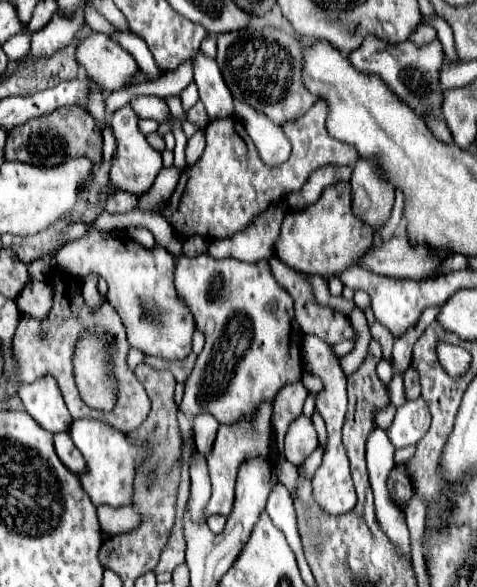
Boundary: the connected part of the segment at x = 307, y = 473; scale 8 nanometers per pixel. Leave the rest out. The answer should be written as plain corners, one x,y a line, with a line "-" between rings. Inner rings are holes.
318,446
318,450
314,450
314,454
310,456
310,458
306,458
298,468
302,468
302,472
300,474
304,474
304,478
308,478
308,480
312,480
312,476
314,476
314,472
316,472
316,468
320,466
320,460
322,460
322,450
320,450
320,446

